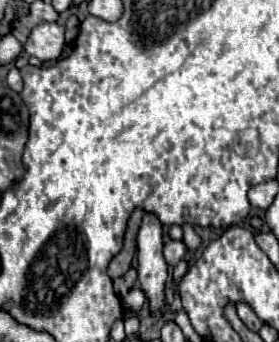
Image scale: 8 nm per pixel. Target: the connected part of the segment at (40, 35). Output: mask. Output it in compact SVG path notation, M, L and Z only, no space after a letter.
M44 22L38 24L26 44L24 50L30 56L36 56L42 62L50 62L50 60L58 60L62 50L65 47L65 27L57 23Z

